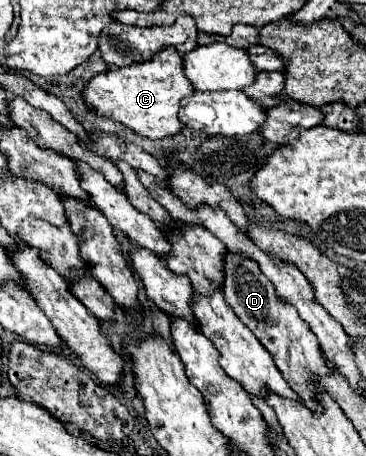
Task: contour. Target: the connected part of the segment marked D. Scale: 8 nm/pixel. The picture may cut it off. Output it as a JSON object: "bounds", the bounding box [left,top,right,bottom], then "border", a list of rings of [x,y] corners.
{"bounds":[223,250,331,412],"border":[[[227,250],[223,256],[223,294],[227,304],[233,308],[237,318],[261,340],[265,350],[273,356],[277,368],[281,370],[287,384],[301,396],[301,400],[315,412],[321,412],[321,408],[315,404],[315,390],[309,384],[311,380],[319,380],[319,374],[329,374],[331,368],[325,364],[319,348],[319,340],[315,340],[315,334],[303,320],[299,320],[299,314],[291,304],[283,304],[279,296],[275,296],[275,288],[263,272],[259,272],[259,264],[253,260],[235,260],[231,252]]]}

